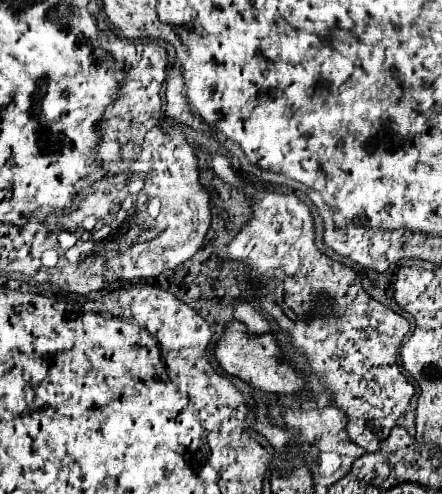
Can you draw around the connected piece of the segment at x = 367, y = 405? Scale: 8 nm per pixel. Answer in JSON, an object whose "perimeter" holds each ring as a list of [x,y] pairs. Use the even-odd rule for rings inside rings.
{"perimeter":[[[212,152],[212,170],[216,172],[218,178],[226,180],[228,184],[236,184],[244,188],[246,194],[254,198],[254,214],[244,224],[242,232],[238,232],[236,238],[228,244],[228,256],[232,260],[246,262],[252,268],[252,274],[250,274],[252,278],[264,276],[266,280],[274,278],[282,284],[282,302],[262,300],[262,308],[278,320],[280,328],[286,328],[290,332],[292,346],[304,358],[308,358],[312,372],[330,386],[330,392],[334,396],[334,406],[344,410],[350,418],[348,434],[352,442],[362,446],[366,452],[376,452],[378,444],[396,426],[398,416],[406,412],[408,402],[414,394],[414,386],[408,382],[408,378],[400,372],[400,366],[398,366],[398,348],[402,344],[402,338],[410,330],[410,322],[404,316],[390,310],[388,306],[384,306],[382,302],[374,300],[362,288],[362,278],[352,268],[344,266],[342,262],[318,250],[316,240],[314,240],[314,220],[312,220],[310,208],[300,198],[296,198],[294,194],[264,192],[264,190],[256,190],[252,186],[242,184],[236,172],[232,170],[230,158],[220,152]],[[286,288],[296,288],[296,294],[294,294],[296,308],[284,302]]]}

